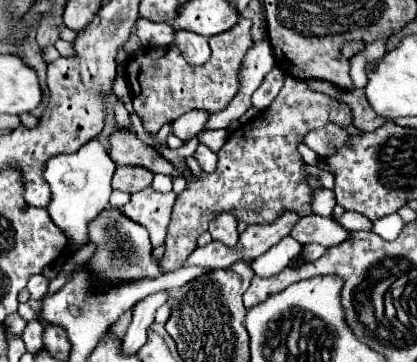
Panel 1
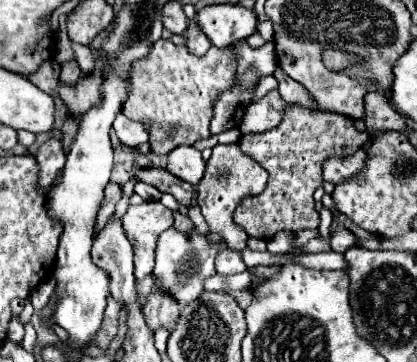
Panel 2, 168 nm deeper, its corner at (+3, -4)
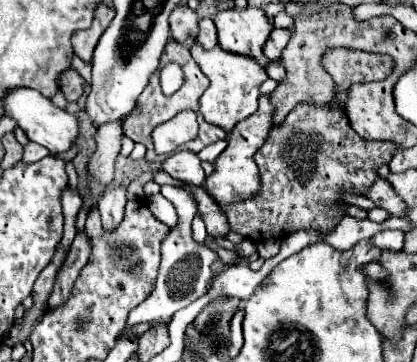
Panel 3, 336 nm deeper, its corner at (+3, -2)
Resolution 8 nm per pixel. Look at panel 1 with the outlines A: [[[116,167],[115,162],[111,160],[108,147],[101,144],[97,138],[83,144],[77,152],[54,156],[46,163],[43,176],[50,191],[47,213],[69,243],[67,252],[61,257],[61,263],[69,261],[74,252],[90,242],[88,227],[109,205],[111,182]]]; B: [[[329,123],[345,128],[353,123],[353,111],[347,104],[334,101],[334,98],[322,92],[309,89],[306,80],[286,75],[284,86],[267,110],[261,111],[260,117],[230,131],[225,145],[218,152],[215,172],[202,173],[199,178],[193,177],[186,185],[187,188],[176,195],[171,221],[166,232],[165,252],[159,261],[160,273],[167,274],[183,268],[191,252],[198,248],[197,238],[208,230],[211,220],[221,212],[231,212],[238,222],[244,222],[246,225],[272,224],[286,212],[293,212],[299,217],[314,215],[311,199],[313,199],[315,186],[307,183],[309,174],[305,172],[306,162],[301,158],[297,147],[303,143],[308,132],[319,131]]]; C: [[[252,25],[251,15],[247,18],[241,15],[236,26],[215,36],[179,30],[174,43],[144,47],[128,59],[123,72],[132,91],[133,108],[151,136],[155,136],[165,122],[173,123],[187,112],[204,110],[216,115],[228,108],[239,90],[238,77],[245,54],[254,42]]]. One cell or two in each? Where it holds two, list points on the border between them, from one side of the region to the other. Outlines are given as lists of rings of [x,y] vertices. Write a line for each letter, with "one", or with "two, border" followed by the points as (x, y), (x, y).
A: one
B: one
C: two, border (209, 37), (210, 54), (208, 59), (200, 64), (191, 64), (175, 43)

